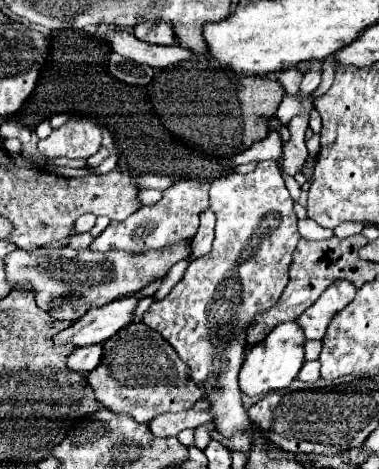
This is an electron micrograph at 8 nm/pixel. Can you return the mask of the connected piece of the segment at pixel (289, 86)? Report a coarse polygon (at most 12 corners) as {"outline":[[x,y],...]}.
{"outline":[[296,69],[282,71],[278,81],[288,95],[296,95],[302,75]]}

